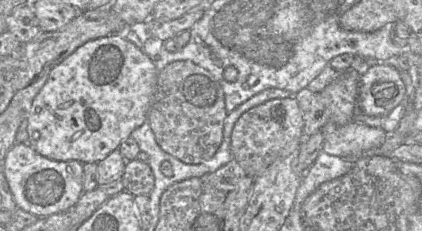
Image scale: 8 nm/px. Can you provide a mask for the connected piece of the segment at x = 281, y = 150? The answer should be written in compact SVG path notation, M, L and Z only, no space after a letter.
M295 97L272 99L255 106L236 121L231 133L231 152L244 171L255 178L275 161L299 148L303 138L304 120Z

